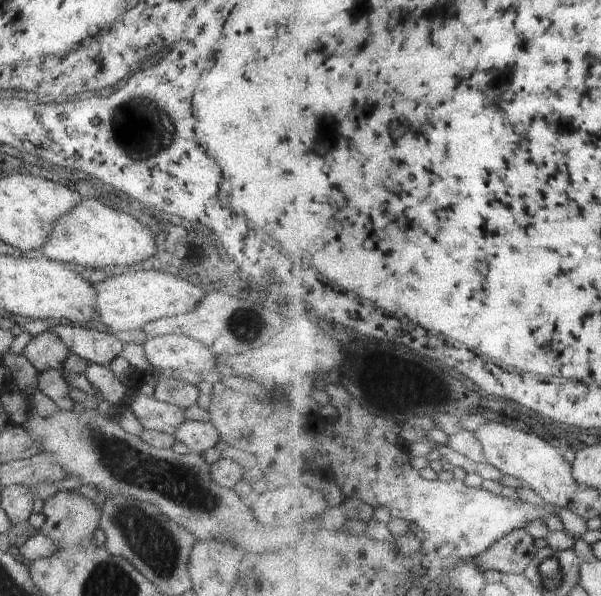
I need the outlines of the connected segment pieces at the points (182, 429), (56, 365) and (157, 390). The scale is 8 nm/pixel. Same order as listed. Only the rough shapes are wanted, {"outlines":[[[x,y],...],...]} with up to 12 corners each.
{"outlines":[[[184,421],[173,436],[198,455],[219,442],[209,423]],[[49,331],[32,337],[23,353],[39,374],[63,371],[70,354]],[[164,377],[153,398],[184,411],[197,405],[195,386]]]}

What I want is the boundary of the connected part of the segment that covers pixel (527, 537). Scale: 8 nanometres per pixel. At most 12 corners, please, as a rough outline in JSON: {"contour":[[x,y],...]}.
{"contour":[[514,530],[477,556],[484,571],[524,574],[539,550]]}

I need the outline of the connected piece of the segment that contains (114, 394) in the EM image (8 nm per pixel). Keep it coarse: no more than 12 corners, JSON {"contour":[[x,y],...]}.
{"contour":[[87,363],[83,374],[112,408],[125,396],[121,378],[107,367]]}

